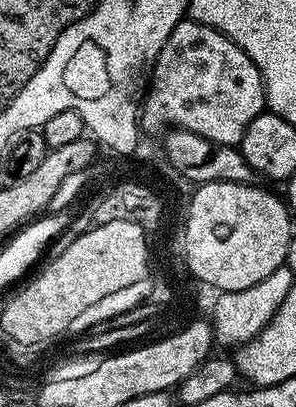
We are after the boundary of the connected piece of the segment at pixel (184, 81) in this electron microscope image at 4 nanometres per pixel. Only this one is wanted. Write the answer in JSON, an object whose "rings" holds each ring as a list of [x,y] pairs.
{"rings":[[[184,18],[179,21],[179,25],[177,25],[177,27],[173,30],[173,34],[169,34],[169,38],[165,42],[165,46],[161,46],[161,54],[158,56],[158,58],[156,58],[154,65],[151,69],[151,75],[149,77],[149,91],[146,93],[145,99],[142,101],[141,104],[141,128],[144,133],[155,132],[158,130],[159,127],[162,126],[162,124],[167,124],[170,122],[170,120],[179,120],[175,122],[182,122],[184,125],[187,125],[189,128],[193,129],[194,131],[199,131],[200,133],[202,133],[203,136],[206,136],[208,140],[214,142],[215,144],[225,144],[228,146],[235,146],[238,145],[240,141],[242,141],[243,132],[253,122],[253,118],[257,118],[259,116],[259,113],[264,111],[264,108],[265,108],[265,93],[263,90],[263,75],[259,73],[259,68],[255,65],[254,62],[251,61],[250,54],[248,54],[247,51],[245,51],[245,49],[241,45],[235,43],[235,41],[232,40],[230,36],[227,36],[226,33],[220,32],[219,29],[212,28],[211,25],[205,24],[201,20]]]}

